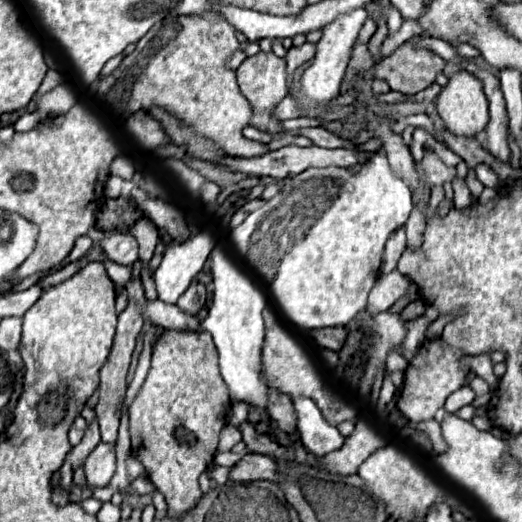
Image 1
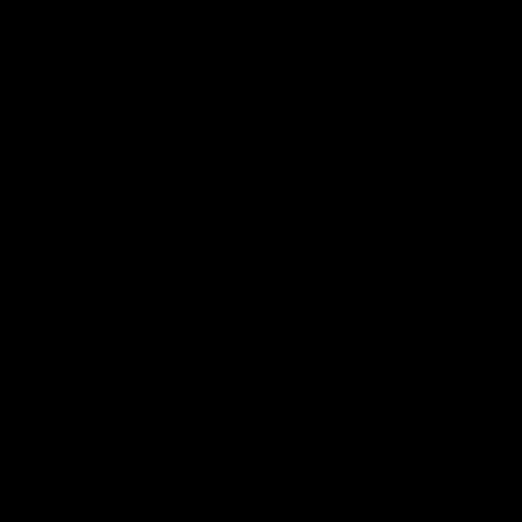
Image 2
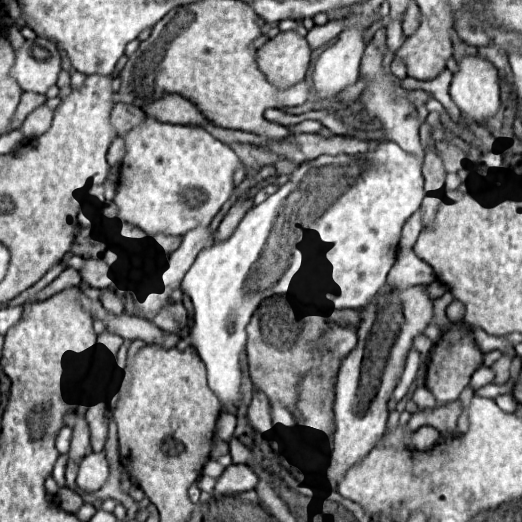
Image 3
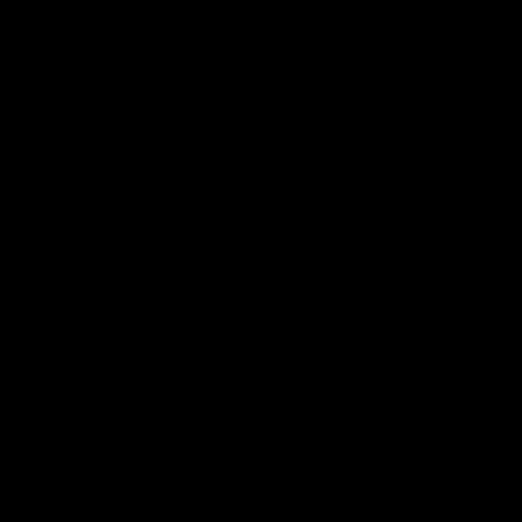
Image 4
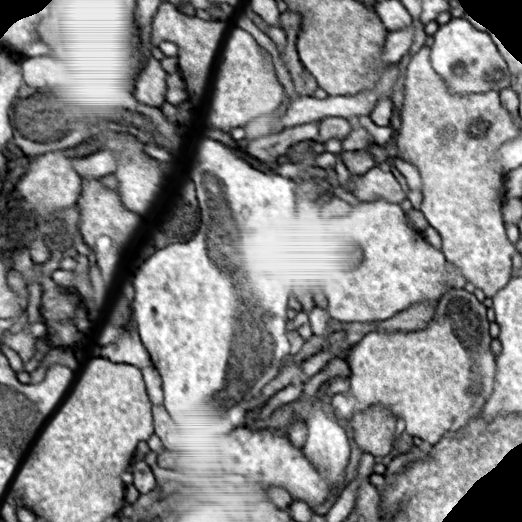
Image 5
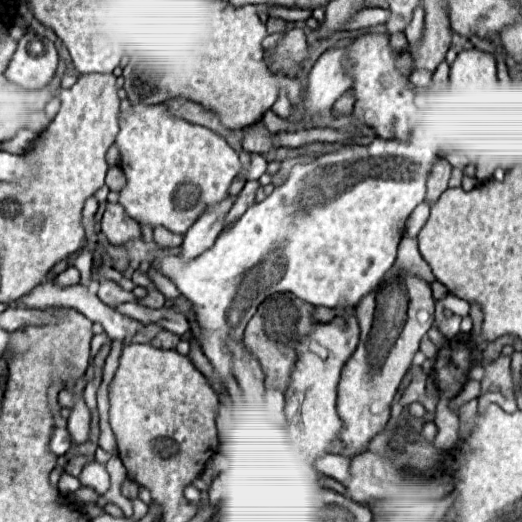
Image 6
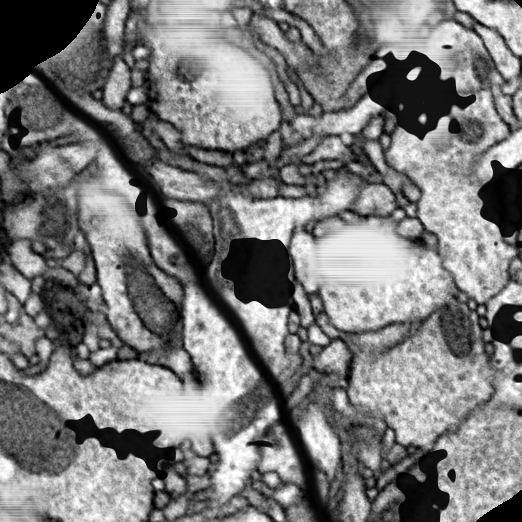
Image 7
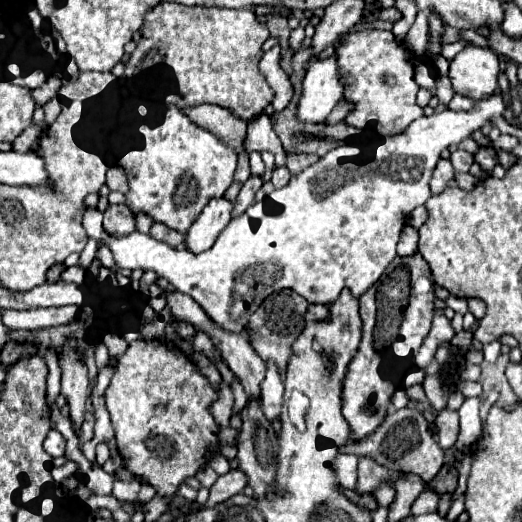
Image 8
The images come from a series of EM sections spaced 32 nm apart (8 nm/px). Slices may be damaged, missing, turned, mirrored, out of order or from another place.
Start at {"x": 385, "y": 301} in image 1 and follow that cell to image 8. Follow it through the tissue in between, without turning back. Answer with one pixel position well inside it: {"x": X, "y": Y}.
{"x": 408, "y": 245}

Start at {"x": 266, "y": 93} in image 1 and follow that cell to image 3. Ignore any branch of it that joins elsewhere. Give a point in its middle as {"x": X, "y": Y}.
{"x": 284, "y": 61}

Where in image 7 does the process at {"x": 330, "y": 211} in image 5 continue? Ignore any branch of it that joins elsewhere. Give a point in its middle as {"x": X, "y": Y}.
{"x": 324, "y": 227}

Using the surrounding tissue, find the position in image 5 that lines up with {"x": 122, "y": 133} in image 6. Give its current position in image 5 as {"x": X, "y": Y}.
{"x": 441, "y": 259}

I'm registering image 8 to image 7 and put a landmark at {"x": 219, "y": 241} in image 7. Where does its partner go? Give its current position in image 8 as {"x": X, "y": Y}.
{"x": 256, "y": 301}

